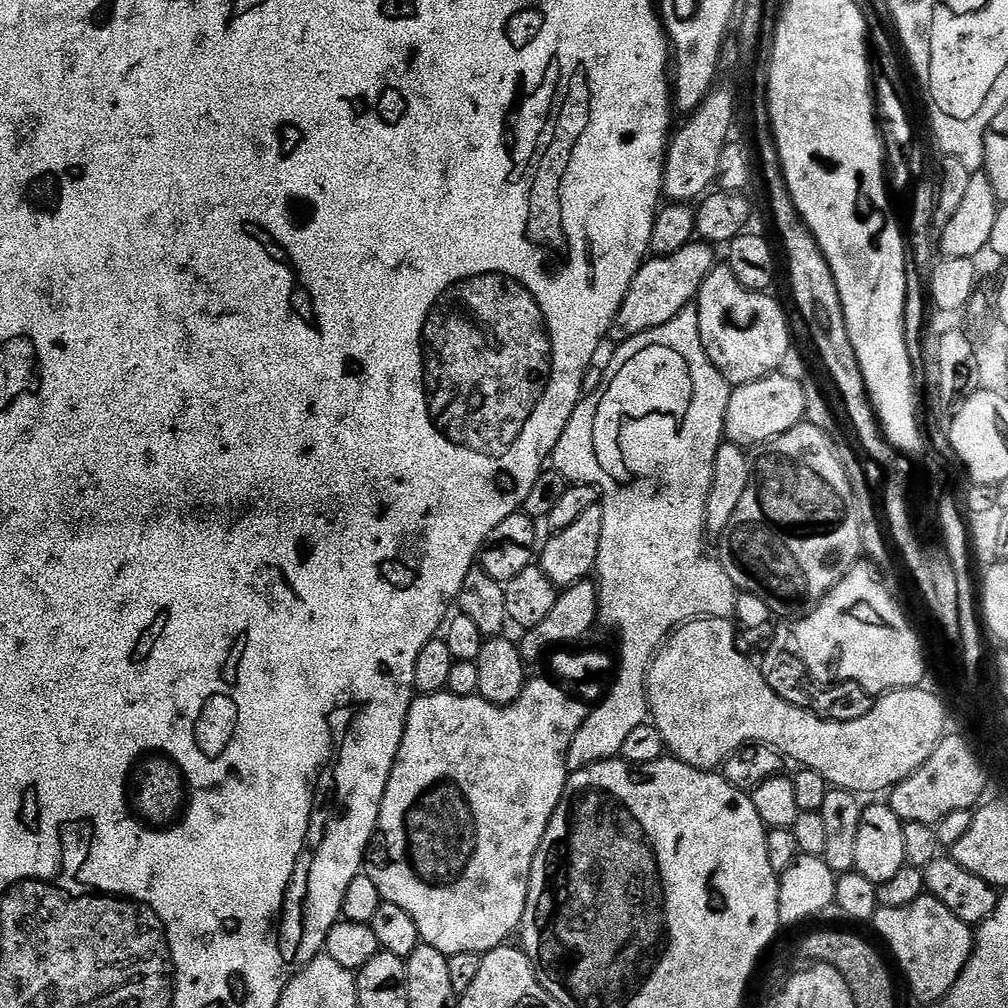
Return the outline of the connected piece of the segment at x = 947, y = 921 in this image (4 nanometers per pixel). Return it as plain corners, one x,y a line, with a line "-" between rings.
925,894
910,902
910,906
898,906
894,910
877,907
875,924
877,934
888,943
913,994
920,1000
943,1000
972,957
973,929
962,922
962,918
950,914
950,910
946,910
946,906
933,896

